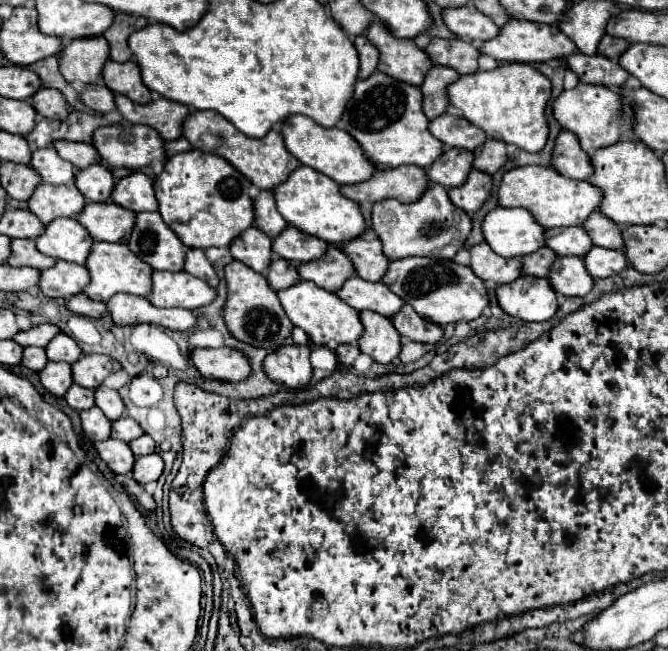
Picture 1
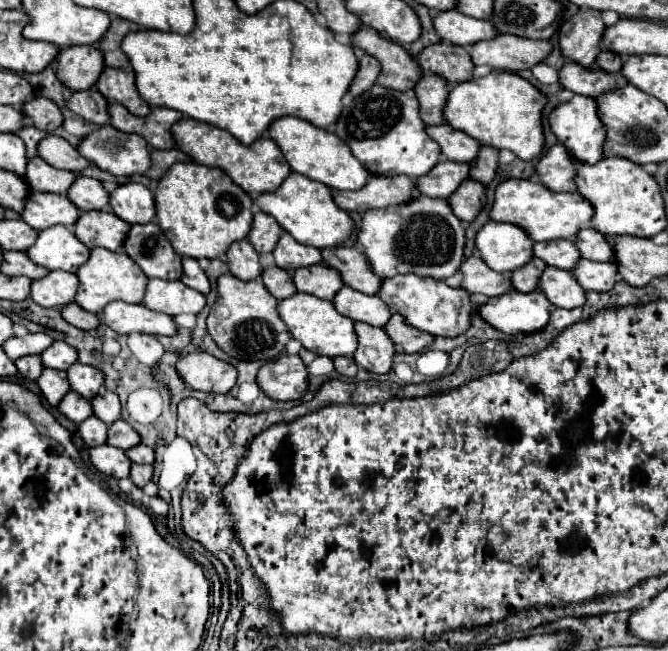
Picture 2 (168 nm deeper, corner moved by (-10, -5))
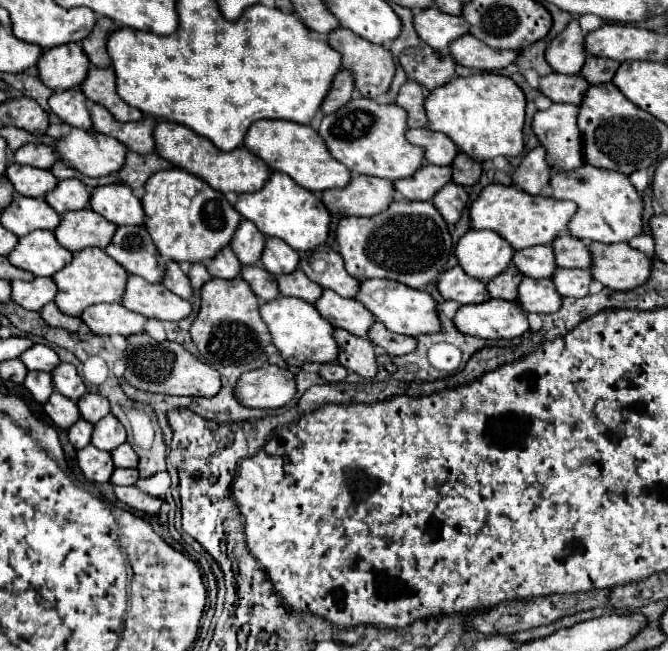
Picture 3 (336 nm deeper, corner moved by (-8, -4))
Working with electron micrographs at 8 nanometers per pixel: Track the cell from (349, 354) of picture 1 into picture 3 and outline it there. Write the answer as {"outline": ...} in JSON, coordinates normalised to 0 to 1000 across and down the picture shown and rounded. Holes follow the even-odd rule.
{"outline":[[[488,556],[479,562],[479,575],[491,584],[491,587],[512,587],[521,578],[521,568],[515,562],[509,562],[506,556]]]}

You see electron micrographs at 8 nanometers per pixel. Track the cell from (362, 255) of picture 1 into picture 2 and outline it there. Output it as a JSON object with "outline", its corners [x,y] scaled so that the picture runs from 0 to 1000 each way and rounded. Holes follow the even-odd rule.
{"outline":[[[506,379],[500,382],[482,382],[482,407],[503,413],[512,425],[512,435],[545,450],[545,453],[563,453],[572,432],[563,429],[563,422],[548,410],[548,395],[533,379]]]}

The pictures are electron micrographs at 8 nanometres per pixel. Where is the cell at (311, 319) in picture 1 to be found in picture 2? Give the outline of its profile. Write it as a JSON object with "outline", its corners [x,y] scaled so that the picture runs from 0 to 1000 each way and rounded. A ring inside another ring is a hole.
{"outline":[[[443,450],[431,459],[422,459],[416,465],[416,484],[428,496],[434,515],[452,527],[455,536],[473,542],[473,545],[488,545],[488,548],[521,548],[533,539],[536,521],[530,521],[530,496],[518,490],[515,484],[506,484],[500,478],[500,469],[494,462],[458,453],[458,450]]]}

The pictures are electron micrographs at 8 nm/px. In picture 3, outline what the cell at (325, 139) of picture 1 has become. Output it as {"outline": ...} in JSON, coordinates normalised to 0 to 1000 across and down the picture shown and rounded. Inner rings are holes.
{"outline":[[[419,184],[380,187],[365,212],[365,224],[377,230],[383,240],[389,240],[395,249],[401,249],[410,261],[437,270],[458,292],[476,289],[476,286],[485,286],[488,292],[509,289],[509,286],[518,286],[527,273],[527,264],[515,252],[503,249],[497,237],[491,237],[491,224],[485,224],[485,215],[479,212],[479,206],[473,206],[473,200],[458,190],[419,187]]]}

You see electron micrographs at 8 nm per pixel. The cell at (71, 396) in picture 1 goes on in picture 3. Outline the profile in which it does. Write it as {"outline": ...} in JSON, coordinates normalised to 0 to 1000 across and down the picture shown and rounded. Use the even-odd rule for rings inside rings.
{"outline":[[[84,602],[66,621],[66,633],[78,642],[78,648],[87,657],[96,657],[96,661],[102,661],[114,645],[120,645],[120,630],[117,630],[114,618],[108,618],[105,611],[96,611],[93,605],[84,605]]]}

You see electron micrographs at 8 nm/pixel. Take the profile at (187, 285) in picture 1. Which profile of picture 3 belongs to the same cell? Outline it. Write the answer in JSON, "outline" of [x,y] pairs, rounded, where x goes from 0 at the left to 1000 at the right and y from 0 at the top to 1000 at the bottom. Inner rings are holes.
{"outline":[[[195,424],[183,467],[219,488],[237,492],[272,492],[287,479],[287,470],[275,458],[263,458],[243,436],[216,433],[216,427]]]}

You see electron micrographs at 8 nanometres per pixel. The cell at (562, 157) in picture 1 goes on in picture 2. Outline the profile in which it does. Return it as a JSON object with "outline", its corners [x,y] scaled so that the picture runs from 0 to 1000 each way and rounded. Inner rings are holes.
{"outline":[[[826,223],[802,253],[808,281],[823,293],[856,293],[859,290],[862,250],[841,232],[841,223]]]}

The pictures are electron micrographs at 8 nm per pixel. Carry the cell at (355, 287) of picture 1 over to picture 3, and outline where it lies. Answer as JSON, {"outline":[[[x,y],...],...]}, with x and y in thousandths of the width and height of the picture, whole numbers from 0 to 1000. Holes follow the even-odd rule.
{"outline":[[[485,445],[470,470],[503,504],[515,504],[542,519],[551,516],[551,501],[557,501],[560,488],[542,464],[533,464],[530,458],[509,458],[500,445]]]}

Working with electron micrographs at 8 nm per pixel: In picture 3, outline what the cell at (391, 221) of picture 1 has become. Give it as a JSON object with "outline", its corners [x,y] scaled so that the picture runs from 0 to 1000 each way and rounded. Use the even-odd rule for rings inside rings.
{"outline":[[[596,307],[563,332],[512,335],[503,353],[503,369],[521,421],[539,433],[551,427],[578,427],[617,442],[653,436],[653,427],[662,421],[665,406],[677,390],[671,344],[659,335],[659,326],[647,310]]]}

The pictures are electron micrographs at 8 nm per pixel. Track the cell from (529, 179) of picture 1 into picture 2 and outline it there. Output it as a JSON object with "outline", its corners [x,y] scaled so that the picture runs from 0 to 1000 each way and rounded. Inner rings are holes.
{"outline":[[[757,275],[743,287],[740,312],[734,321],[734,336],[749,343],[766,343],[790,358],[796,370],[829,370],[829,367],[859,367],[859,361],[877,349],[889,324],[877,306],[862,296],[826,296],[811,287],[811,281],[796,281],[790,275]]]}

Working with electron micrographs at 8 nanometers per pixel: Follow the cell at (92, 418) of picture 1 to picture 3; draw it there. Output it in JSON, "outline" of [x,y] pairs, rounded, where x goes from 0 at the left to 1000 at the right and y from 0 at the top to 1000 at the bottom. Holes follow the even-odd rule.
{"outline":[[[120,642],[120,645],[117,645],[117,648],[102,661],[105,682],[108,682],[114,691],[132,685],[135,676],[138,676],[138,661],[141,661],[141,654],[138,654],[132,645]]]}

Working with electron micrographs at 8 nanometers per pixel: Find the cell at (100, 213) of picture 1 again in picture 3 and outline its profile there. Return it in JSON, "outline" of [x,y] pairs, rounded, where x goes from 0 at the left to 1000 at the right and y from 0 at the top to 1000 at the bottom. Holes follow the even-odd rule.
{"outline":[[[126,320],[93,329],[93,341],[81,353],[81,359],[93,378],[117,387],[132,378],[159,381],[162,372],[168,372],[174,350],[177,347],[168,347],[168,341],[162,341],[159,335],[150,335],[150,329],[141,329],[141,323]]]}

